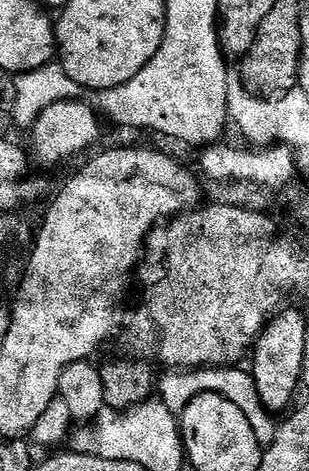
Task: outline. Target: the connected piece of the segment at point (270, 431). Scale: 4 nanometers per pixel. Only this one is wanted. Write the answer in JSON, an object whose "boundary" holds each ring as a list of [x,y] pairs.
{"boundary":[[[209,367],[206,369],[190,369],[187,371],[168,371],[165,377],[158,381],[158,399],[174,414],[181,414],[184,408],[196,397],[207,393],[222,395],[222,399],[230,399],[234,407],[242,410],[250,427],[254,427],[254,435],[261,447],[274,443],[278,421],[268,408],[258,399],[258,387],[254,383],[251,372],[244,367]]]}

